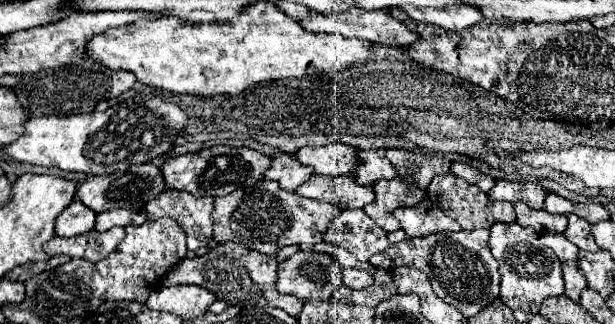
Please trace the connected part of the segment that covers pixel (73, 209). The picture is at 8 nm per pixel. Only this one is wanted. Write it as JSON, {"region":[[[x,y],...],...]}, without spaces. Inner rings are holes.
{"region":[[[77,199],[67,205],[67,209],[57,217],[55,233],[59,237],[77,237],[81,233],[87,233],[93,229],[97,219],[97,213],[79,203]]]}

